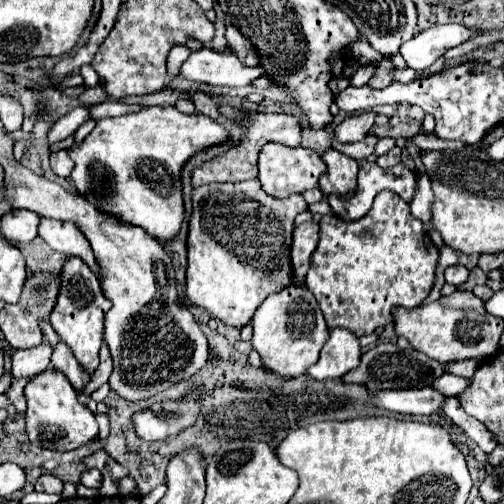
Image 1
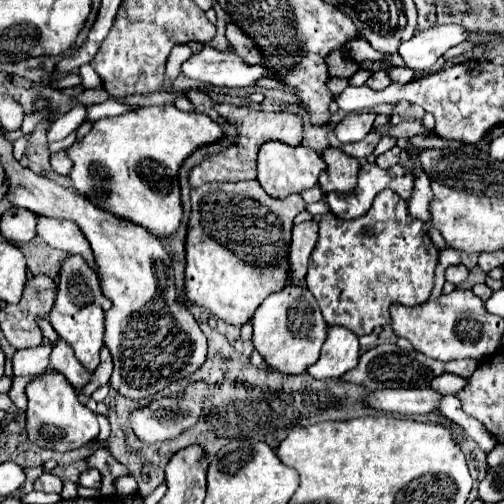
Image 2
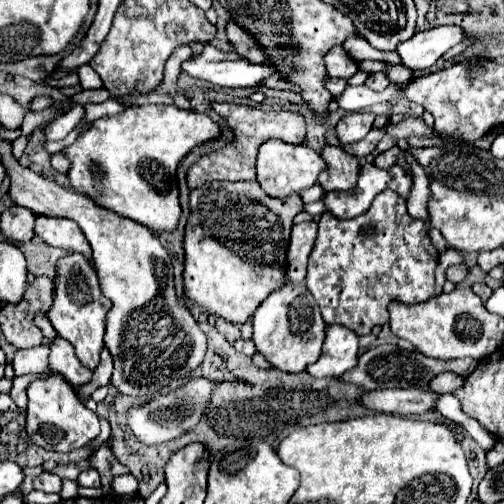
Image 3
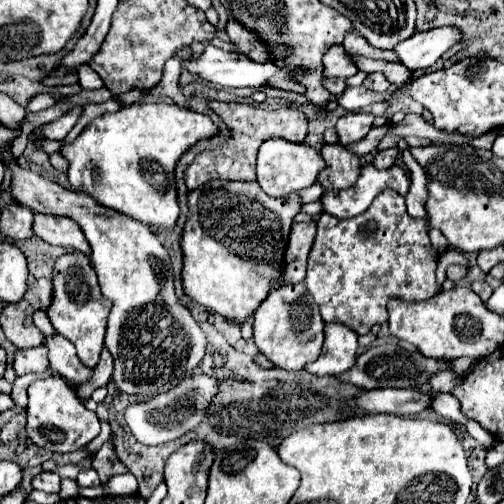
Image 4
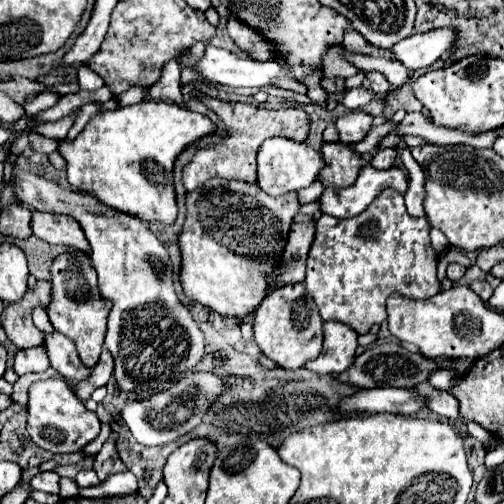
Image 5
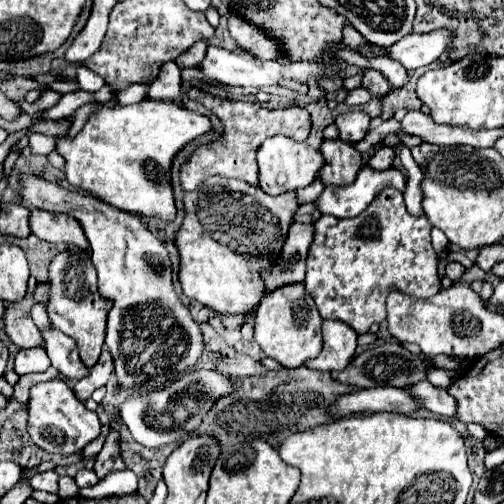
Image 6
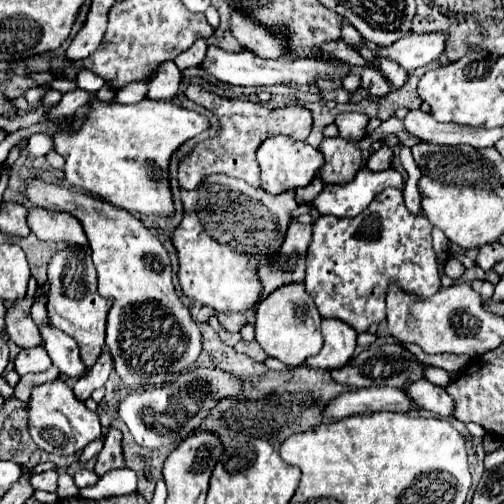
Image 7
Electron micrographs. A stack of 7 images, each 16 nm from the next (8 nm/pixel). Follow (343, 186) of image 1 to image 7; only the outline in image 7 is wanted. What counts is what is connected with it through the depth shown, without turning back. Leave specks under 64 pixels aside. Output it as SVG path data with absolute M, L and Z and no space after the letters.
M324 138L320 142L320 152L324 156L324 164L322 168L318 170L324 184L346 184L348 180L352 180L352 176L356 176L356 172L362 168L362 150L360 150L360 142L364 138L358 138L358 140L346 140L346 138Z

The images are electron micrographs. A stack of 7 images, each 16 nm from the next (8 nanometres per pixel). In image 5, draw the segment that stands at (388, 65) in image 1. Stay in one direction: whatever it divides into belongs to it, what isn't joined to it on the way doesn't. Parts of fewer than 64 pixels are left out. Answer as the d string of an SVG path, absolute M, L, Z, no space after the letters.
M375 71L365 74L362 86L374 94L386 94L390 90L390 82L382 76L382 73Z

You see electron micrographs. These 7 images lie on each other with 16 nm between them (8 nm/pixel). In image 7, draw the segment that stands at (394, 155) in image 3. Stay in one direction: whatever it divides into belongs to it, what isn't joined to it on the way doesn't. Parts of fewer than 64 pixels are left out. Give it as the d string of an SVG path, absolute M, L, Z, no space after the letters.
M382 146L380 150L372 152L372 156L368 156L368 160L366 160L366 166L368 166L372 172L386 170L390 164L392 164L392 150L390 150L388 146Z

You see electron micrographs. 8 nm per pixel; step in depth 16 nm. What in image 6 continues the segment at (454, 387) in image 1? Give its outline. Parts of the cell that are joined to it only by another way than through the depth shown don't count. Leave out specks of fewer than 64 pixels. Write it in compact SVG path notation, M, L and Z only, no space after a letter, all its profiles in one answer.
M432 368L432 372L426 372L428 374L428 380L434 384L434 386L440 386L440 388L448 388L452 382L454 382L454 378L456 378L456 374L454 372L448 372L448 370L442 370L442 368Z

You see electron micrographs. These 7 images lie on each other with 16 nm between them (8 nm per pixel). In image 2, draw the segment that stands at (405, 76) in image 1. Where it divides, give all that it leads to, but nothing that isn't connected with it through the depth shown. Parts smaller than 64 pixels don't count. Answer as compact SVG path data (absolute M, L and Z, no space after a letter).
M390 66L388 74L390 74L390 80L398 82L398 84L408 84L414 80L414 72L404 66Z

